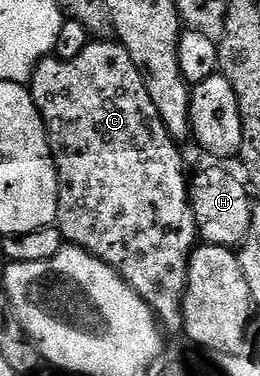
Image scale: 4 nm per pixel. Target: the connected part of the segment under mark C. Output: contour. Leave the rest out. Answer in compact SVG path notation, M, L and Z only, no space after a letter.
M92 41L80 53L80 57L59 59L51 57L42 59L29 81L30 95L36 101L38 112L46 126L46 136L50 142L50 152L58 170L58 217L56 226L67 244L83 247L90 255L104 261L114 271L117 271L130 288L146 302L163 328L167 332L183 326L180 308L182 296L186 294L186 274L190 264L190 252L196 246L198 226L190 208L190 192L188 190L188 174L182 168L182 155L178 152L179 144L168 132L156 105L152 105L152 97L148 97L148 89L144 85L144 77L132 61L128 49L124 49L117 41Z

